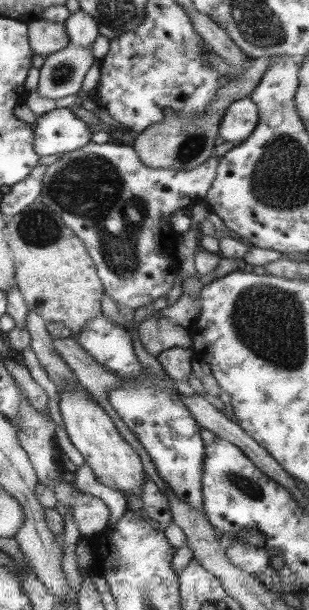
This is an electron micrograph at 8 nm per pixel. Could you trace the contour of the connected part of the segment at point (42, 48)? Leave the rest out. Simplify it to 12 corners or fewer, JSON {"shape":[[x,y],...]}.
{"shape":[[27,23],[33,54],[47,57],[69,43],[63,23]]}

